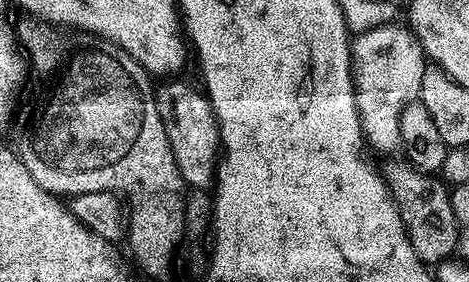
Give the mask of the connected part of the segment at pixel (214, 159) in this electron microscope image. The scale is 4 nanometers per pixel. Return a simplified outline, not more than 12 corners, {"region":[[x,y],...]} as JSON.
{"region":[[170,78],[157,108],[190,188],[215,183],[221,130],[208,95]]}

